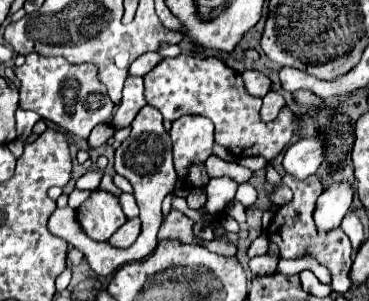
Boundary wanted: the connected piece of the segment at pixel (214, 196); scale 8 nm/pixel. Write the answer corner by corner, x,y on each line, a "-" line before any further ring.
210,178
210,182
206,184
206,194
208,200
200,210
191,210
187,206
185,198
181,198
173,194
172,207
179,210
192,218
198,224
208,224
212,230
220,228
220,220
218,216
222,214
222,210
226,208
226,204
234,198
238,184
232,178

